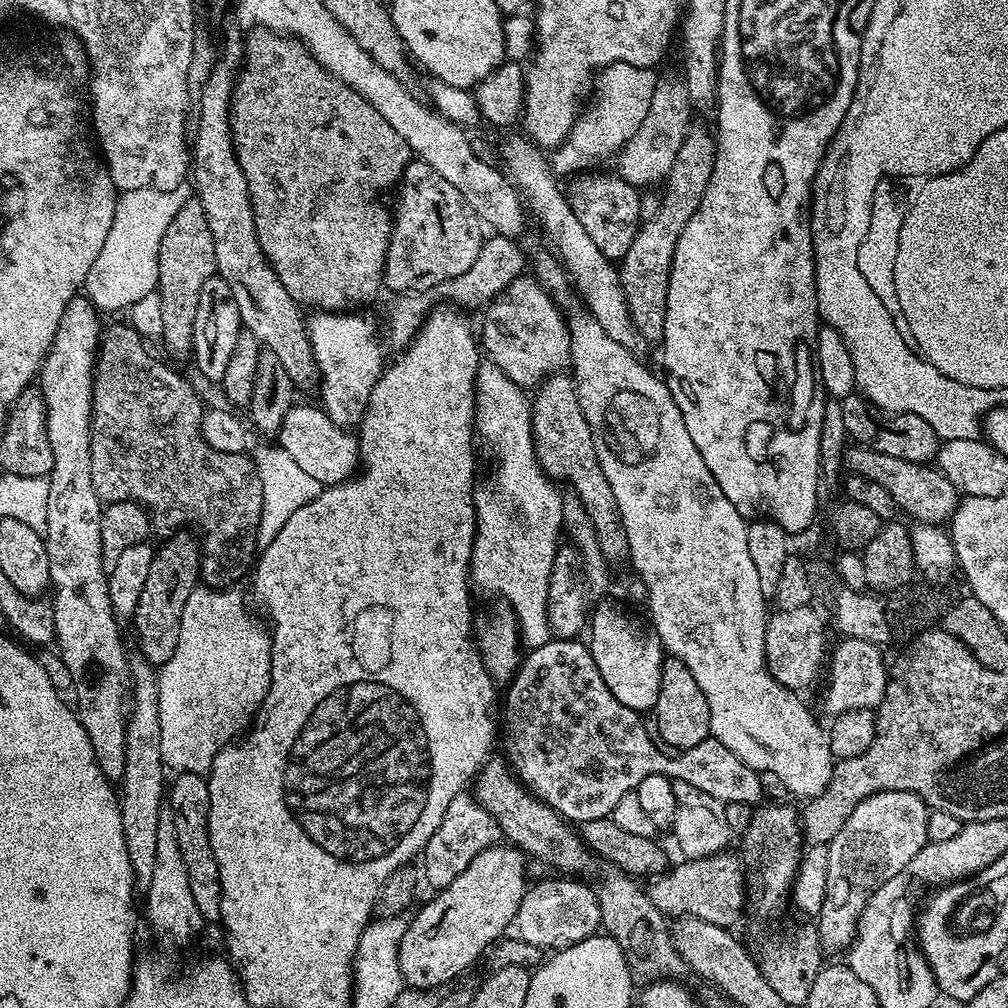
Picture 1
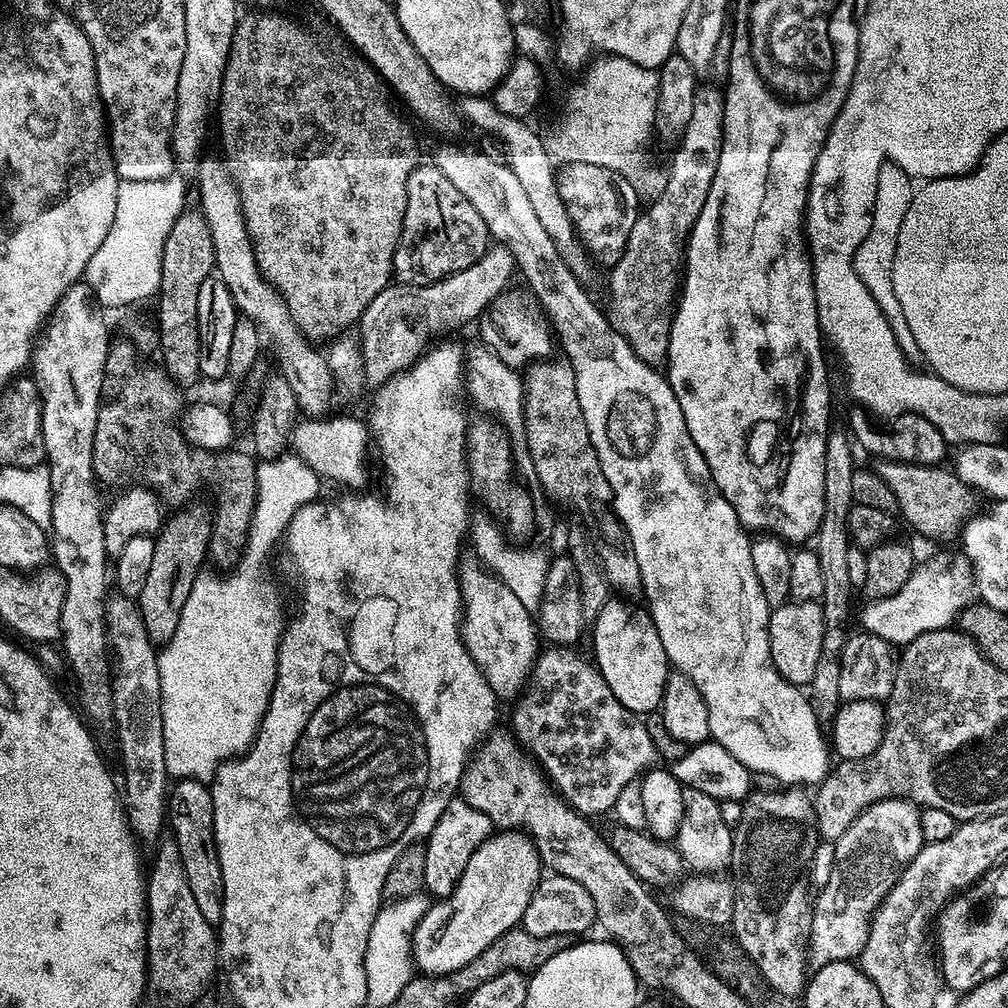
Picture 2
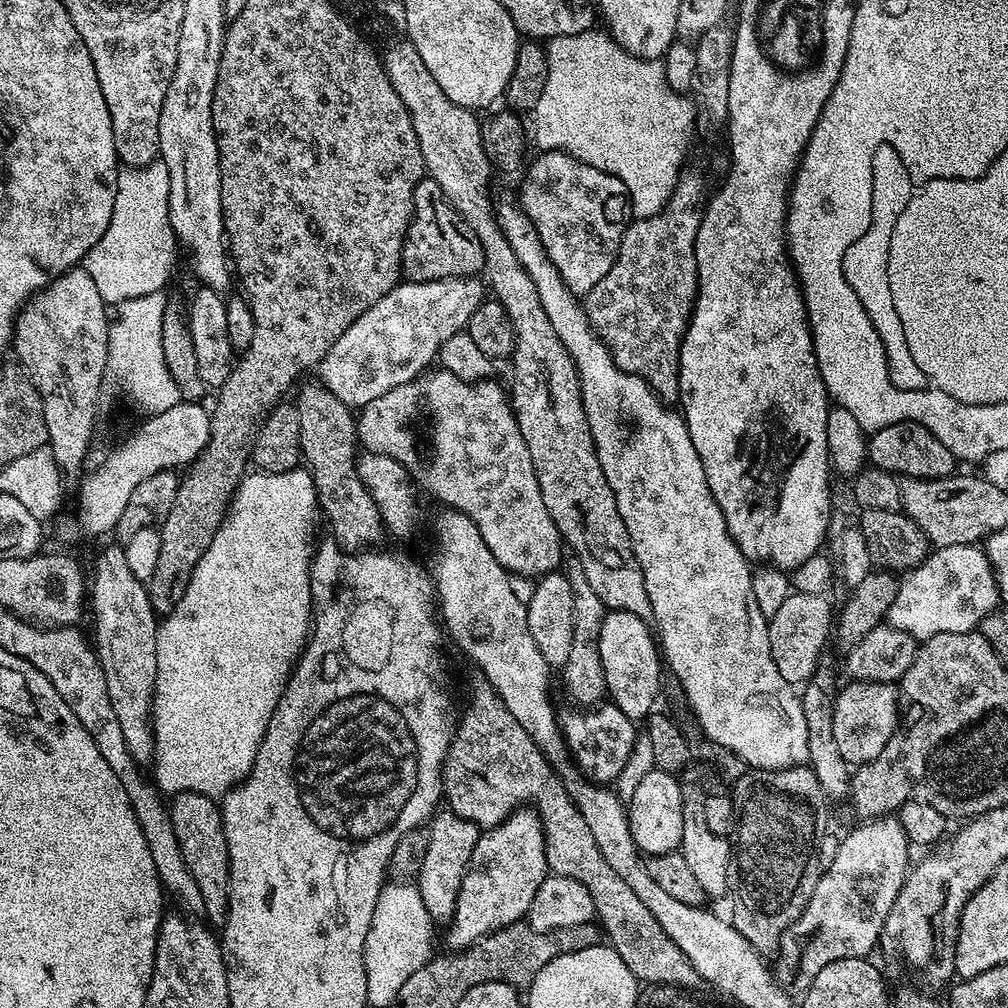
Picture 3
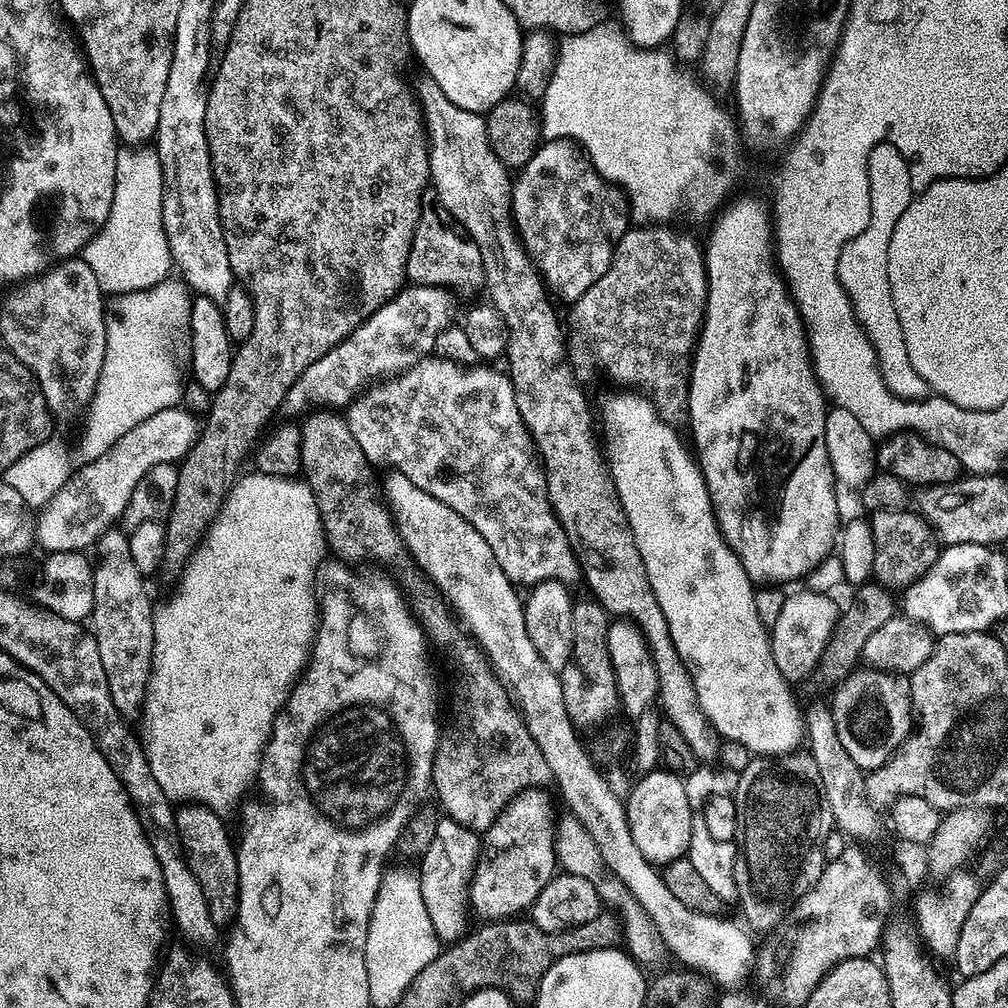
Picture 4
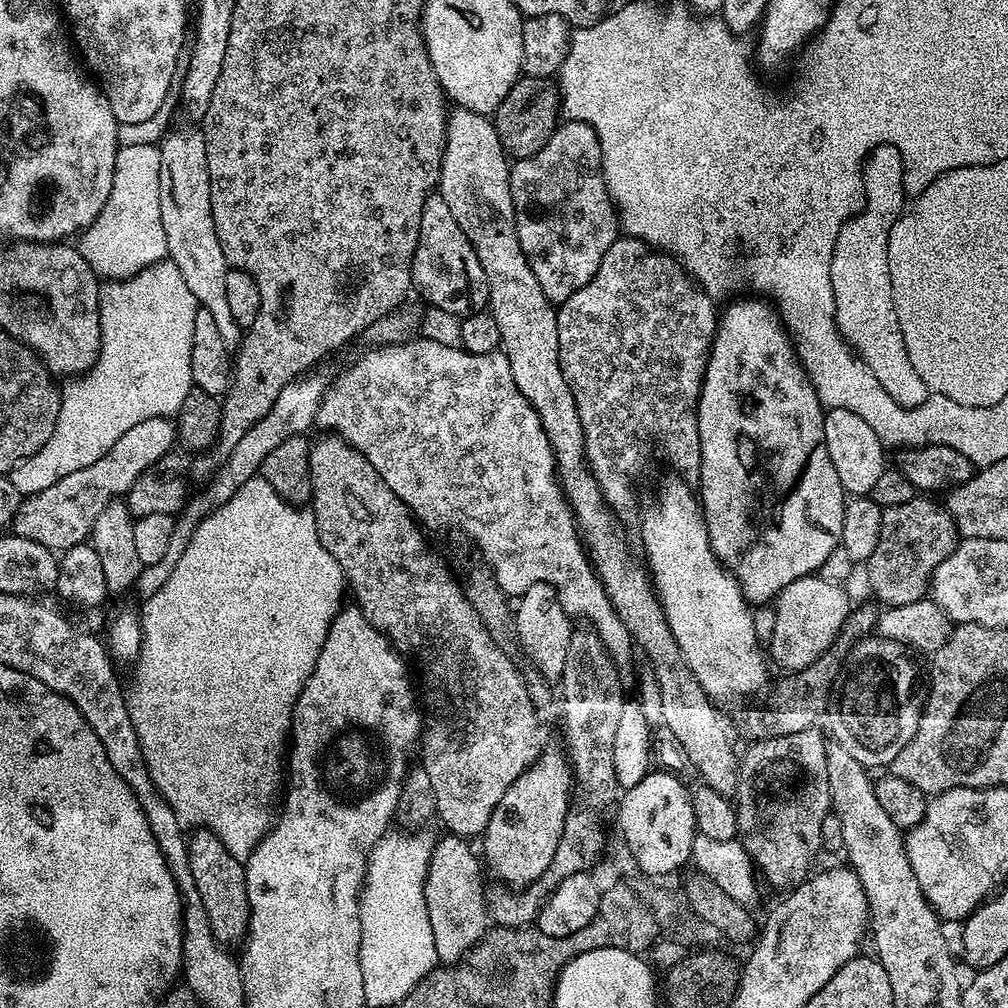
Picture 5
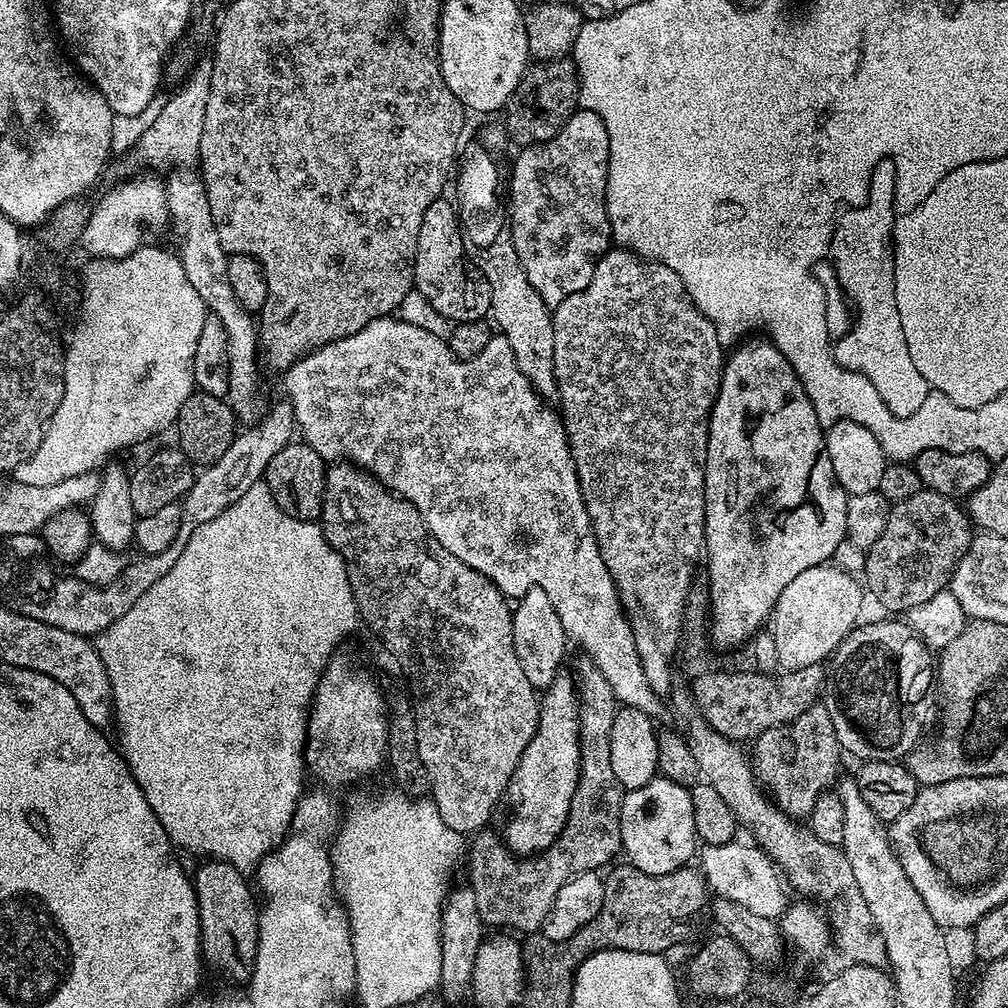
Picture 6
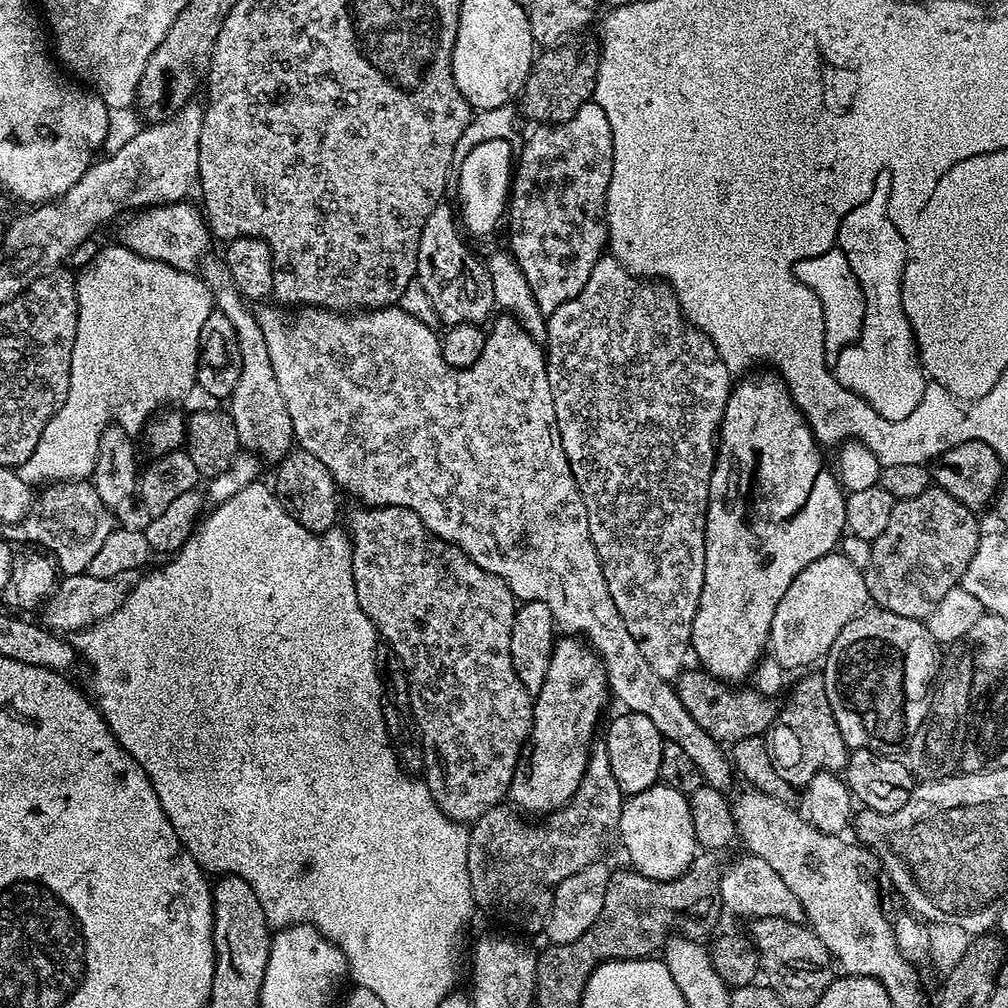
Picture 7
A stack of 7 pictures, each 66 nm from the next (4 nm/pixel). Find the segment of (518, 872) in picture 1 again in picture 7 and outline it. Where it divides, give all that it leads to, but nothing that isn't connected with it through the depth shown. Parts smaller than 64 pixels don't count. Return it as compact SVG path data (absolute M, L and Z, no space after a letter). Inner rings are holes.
M572 634L562 636L552 645L546 682L542 682L542 690L535 693L532 729L528 731L528 742L512 772L507 795L521 813L533 812L536 818L557 811L578 790L604 703L610 700L608 675L599 656L583 639Z

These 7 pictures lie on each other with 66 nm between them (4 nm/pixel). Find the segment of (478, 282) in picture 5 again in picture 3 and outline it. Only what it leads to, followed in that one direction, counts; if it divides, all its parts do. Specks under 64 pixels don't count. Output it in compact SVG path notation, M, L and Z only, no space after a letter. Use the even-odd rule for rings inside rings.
M425 178L414 192L412 221L404 239L402 272L409 281L476 278L484 272L482 246L474 230L449 203L435 180Z

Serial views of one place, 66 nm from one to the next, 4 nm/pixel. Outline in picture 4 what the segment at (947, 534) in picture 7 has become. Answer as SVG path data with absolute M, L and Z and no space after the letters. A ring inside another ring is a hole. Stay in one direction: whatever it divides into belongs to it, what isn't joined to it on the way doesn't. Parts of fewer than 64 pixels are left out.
M893 510L890 512L873 512L870 521L874 536L874 562L872 576L875 583L883 584L889 590L905 590L922 578L939 557L941 541L932 529L932 525L913 510Z

